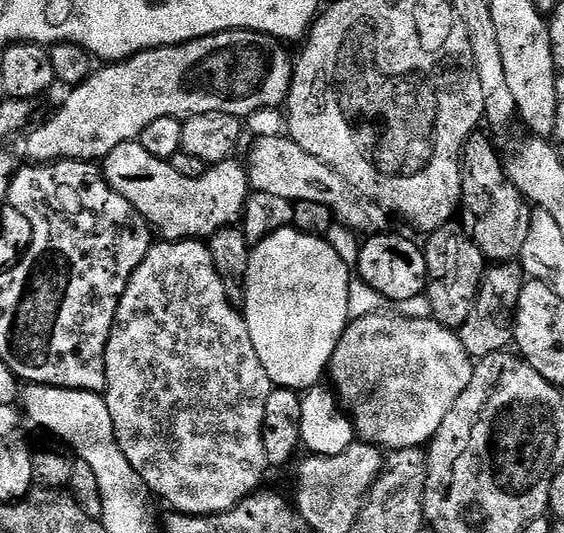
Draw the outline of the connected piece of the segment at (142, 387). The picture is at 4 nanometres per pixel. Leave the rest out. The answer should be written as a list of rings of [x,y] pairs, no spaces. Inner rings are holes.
[[[200,239],[187,241],[161,240],[153,244],[142,263],[134,270],[128,286],[120,296],[116,318],[110,331],[110,339],[104,352],[107,389],[102,396],[110,411],[110,419],[114,423],[114,431],[118,439],[118,447],[122,447],[122,455],[142,475],[142,479],[157,498],[178,513],[189,513],[191,517],[213,517],[215,513],[225,513],[242,503],[249,495],[257,492],[265,484],[264,472],[269,472],[266,451],[263,447],[264,412],[267,397],[274,386],[264,374],[262,363],[258,363],[258,355],[250,343],[246,331],[246,323],[239,308],[231,309],[230,298],[224,290],[223,279],[219,276],[215,263],[211,259],[209,246]]]

